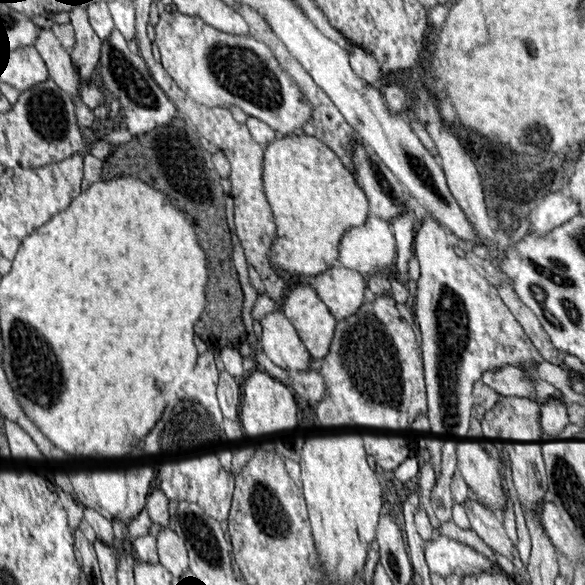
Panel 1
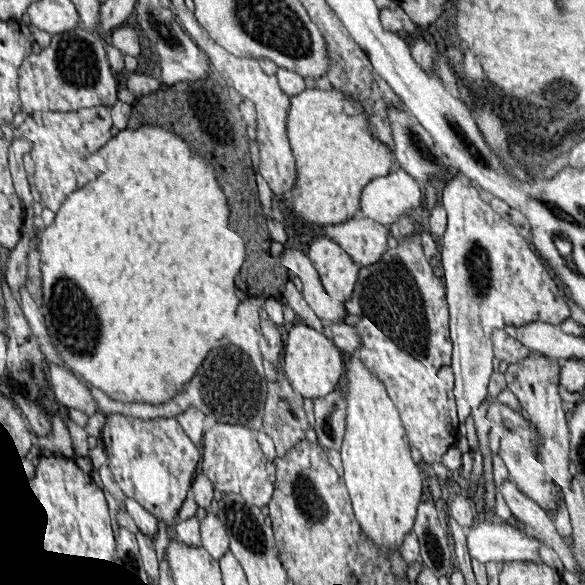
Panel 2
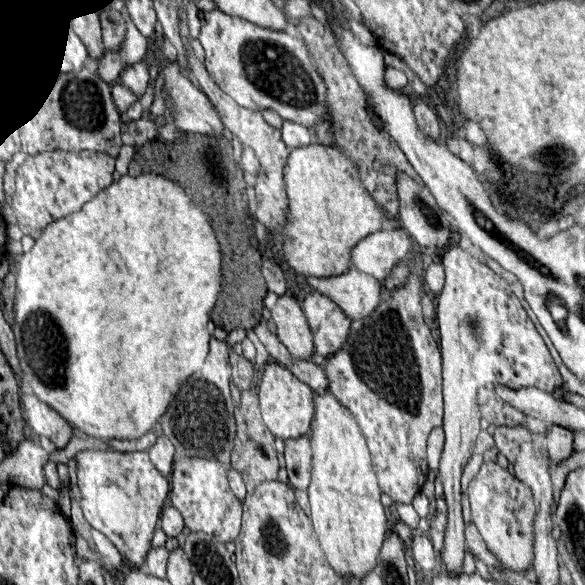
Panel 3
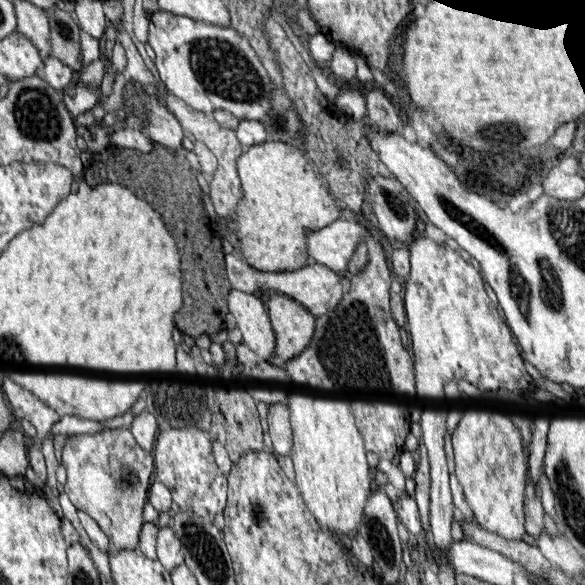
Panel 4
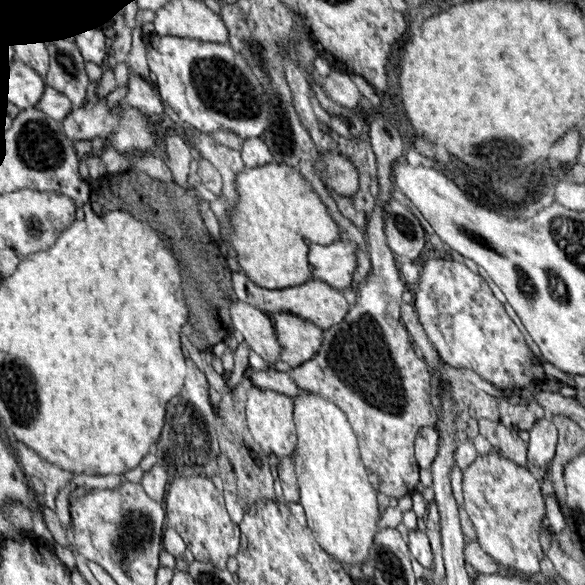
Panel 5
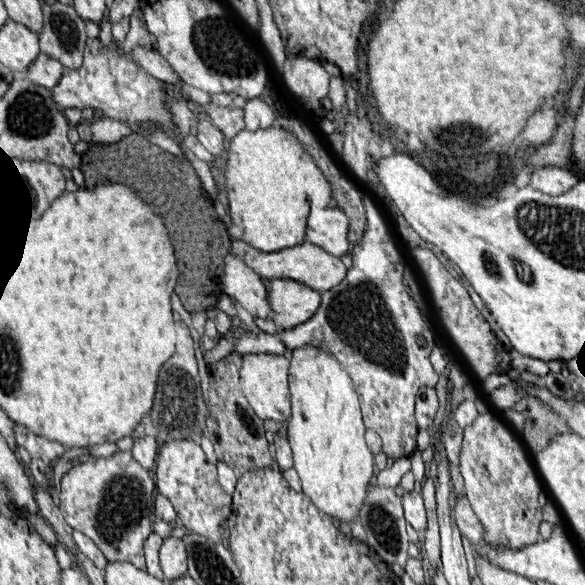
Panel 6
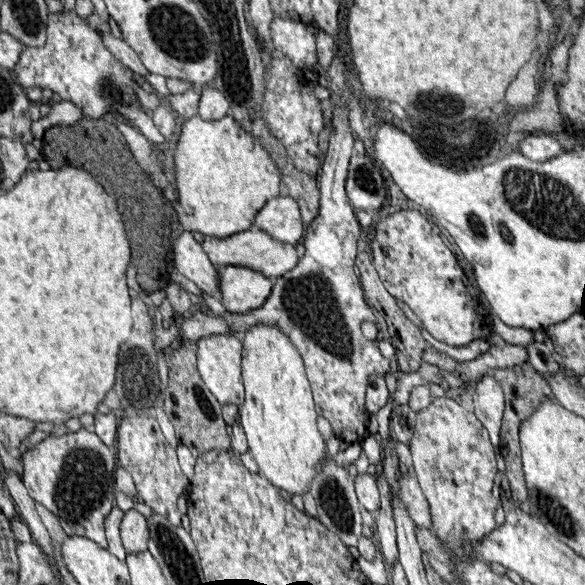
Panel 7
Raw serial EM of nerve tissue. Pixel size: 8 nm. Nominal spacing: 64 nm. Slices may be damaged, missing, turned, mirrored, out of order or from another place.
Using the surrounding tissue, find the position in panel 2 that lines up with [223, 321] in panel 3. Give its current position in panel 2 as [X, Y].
[244, 283]

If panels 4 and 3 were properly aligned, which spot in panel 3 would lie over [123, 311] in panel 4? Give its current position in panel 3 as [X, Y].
[153, 298]

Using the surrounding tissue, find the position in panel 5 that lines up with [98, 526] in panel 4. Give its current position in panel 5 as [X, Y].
[114, 577]

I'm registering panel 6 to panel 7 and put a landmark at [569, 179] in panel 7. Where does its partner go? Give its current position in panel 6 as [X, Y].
[583, 209]

